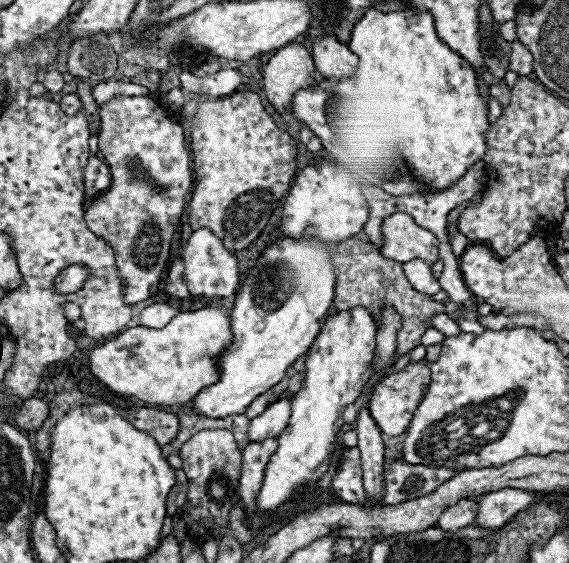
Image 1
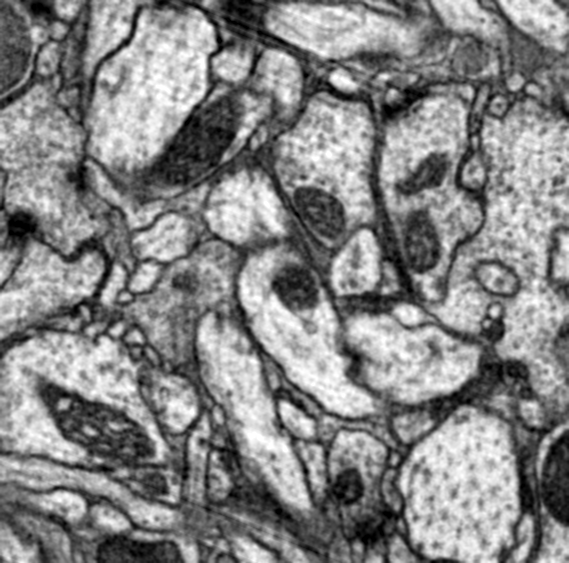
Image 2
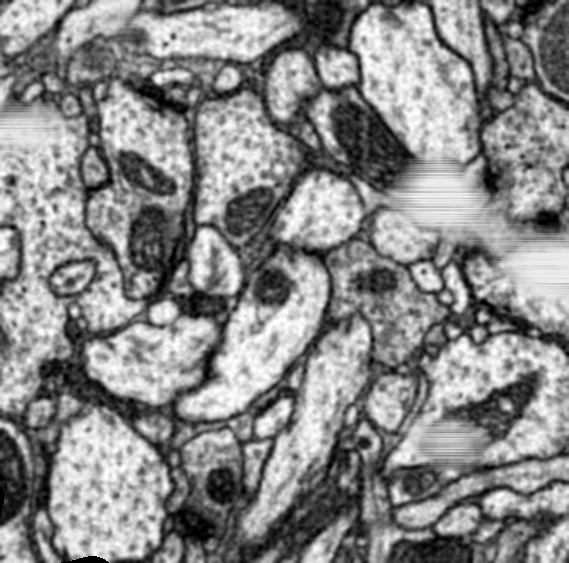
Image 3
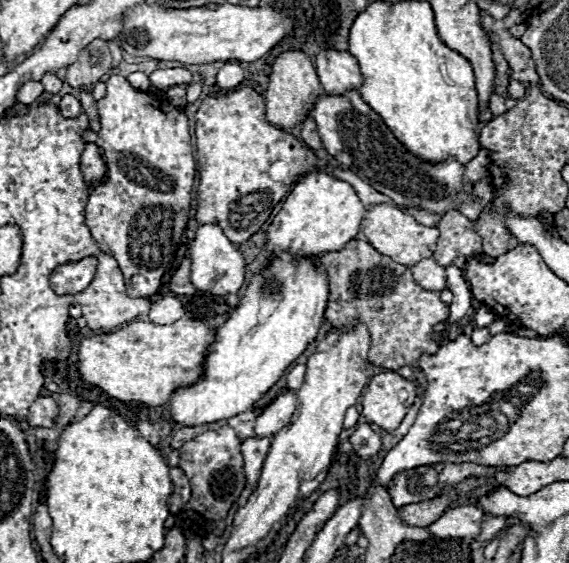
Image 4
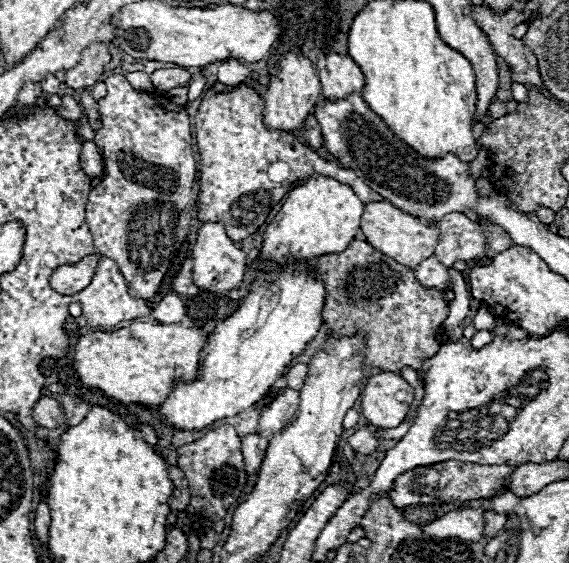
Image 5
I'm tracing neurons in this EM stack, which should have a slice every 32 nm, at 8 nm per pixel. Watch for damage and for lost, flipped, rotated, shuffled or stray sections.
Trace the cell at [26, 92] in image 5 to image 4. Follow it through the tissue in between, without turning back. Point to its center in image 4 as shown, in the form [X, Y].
[28, 93]

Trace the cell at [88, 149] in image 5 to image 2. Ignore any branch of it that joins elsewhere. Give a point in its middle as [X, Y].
[473, 177]

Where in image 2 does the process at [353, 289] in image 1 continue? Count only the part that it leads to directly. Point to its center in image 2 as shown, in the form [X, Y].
[205, 280]

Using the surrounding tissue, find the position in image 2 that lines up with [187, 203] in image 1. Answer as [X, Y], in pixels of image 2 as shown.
[381, 203]

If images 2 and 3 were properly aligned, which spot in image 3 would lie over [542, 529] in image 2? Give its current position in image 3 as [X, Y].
[26, 529]

